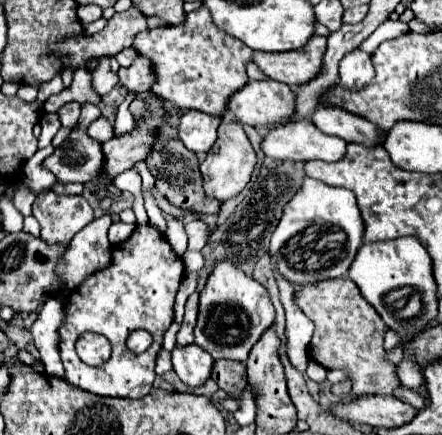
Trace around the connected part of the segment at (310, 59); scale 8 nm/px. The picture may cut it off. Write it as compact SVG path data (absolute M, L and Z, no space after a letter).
M313 35L309 43L297 51L255 51L253 61L269 79L281 81L289 87L297 87L299 83L307 83L311 75L319 73L319 59L323 57L325 41L327 39L321 35Z

